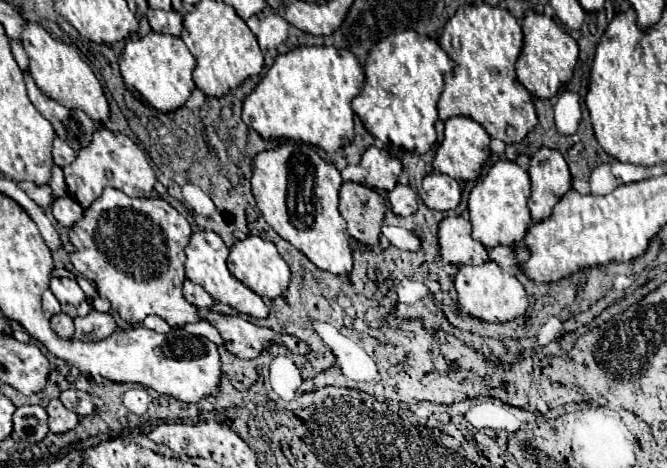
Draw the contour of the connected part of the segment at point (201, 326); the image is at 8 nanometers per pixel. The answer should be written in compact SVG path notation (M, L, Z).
M201 320L201 322L197 322L197 324L187 324L185 330L187 330L189 334L195 334L195 336L205 336L205 338L209 338L211 342L215 342L215 344L219 344L219 346L225 344L225 340L221 338L219 330L217 330L211 322L207 322L207 320Z

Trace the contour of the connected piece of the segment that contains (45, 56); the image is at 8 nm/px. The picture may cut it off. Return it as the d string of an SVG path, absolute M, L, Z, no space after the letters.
M33 22L25 24L21 42L23 42L23 48L31 62L29 72L45 96L53 98L55 102L63 104L65 108L83 110L95 124L103 124L109 120L109 104L103 94L101 82L95 78L89 64L79 56L75 46L55 40L49 32L45 32L45 28L41 28L39 24L33 24Z

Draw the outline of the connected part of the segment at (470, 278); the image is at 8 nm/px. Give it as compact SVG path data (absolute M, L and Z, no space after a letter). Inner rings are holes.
M485 262L479 266L461 266L455 276L455 290L457 290L457 306L481 322L505 324L509 320L523 316L529 306L521 282L515 276L501 270L501 266L497 266L495 262Z

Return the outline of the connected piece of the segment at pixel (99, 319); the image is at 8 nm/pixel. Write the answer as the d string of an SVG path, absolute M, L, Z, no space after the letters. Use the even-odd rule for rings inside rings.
M93 310L85 318L75 318L75 334L73 340L83 340L83 342L97 342L107 336L111 336L117 330L117 324L111 314L101 314Z

